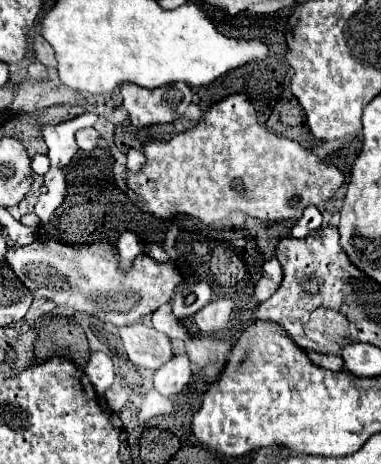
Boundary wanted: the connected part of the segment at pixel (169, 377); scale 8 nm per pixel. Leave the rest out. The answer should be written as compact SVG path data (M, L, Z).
M185 354L173 356L167 364L163 364L159 370L155 370L155 390L163 396L179 394L191 380L191 362Z

